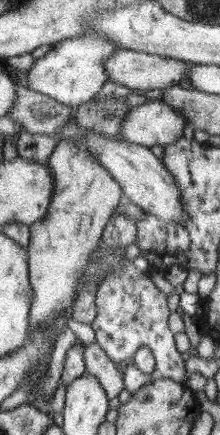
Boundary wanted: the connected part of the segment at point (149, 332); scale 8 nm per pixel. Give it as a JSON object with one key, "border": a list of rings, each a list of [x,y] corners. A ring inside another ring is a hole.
{"border":[[[131,261],[125,264],[124,270],[112,271],[106,281],[102,281],[97,290],[95,296],[95,304],[97,306],[96,318],[92,321],[92,328],[94,334],[96,334],[96,343],[98,343],[106,352],[107,356],[114,362],[127,362],[126,368],[122,370],[124,390],[135,393],[140,388],[152,385],[160,379],[171,379],[179,381],[181,384],[185,383],[185,360],[182,359],[182,352],[176,349],[176,343],[174,342],[174,333],[170,329],[168,320],[171,314],[170,308],[167,302],[167,294],[160,291],[156,285],[150,279],[151,274],[144,273],[135,268],[134,263]],[[142,346],[148,346],[152,350],[154,360],[156,361],[156,367],[154,372],[150,374],[142,374],[134,366],[134,363],[130,359],[134,356],[134,353],[138,348]]]}

